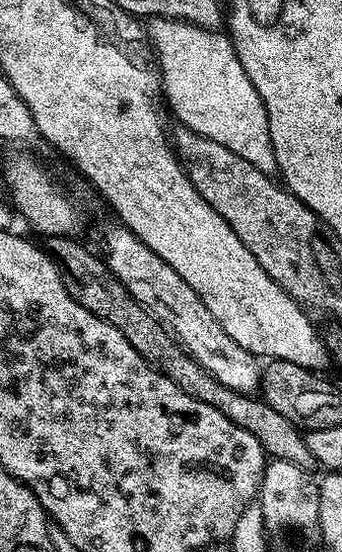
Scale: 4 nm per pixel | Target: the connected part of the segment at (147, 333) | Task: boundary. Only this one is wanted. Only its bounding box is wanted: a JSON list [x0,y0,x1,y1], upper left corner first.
[50,237,317,470]

